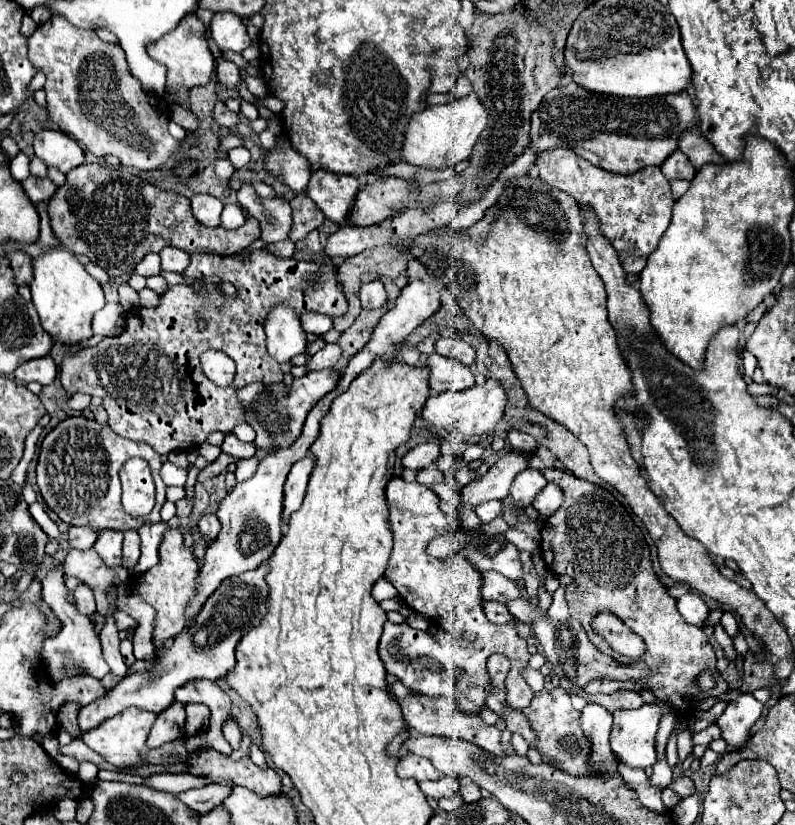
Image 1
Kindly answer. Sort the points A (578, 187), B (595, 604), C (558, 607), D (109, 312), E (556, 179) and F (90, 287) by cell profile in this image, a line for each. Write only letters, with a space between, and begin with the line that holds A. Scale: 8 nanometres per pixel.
A E
B
C
D
F

